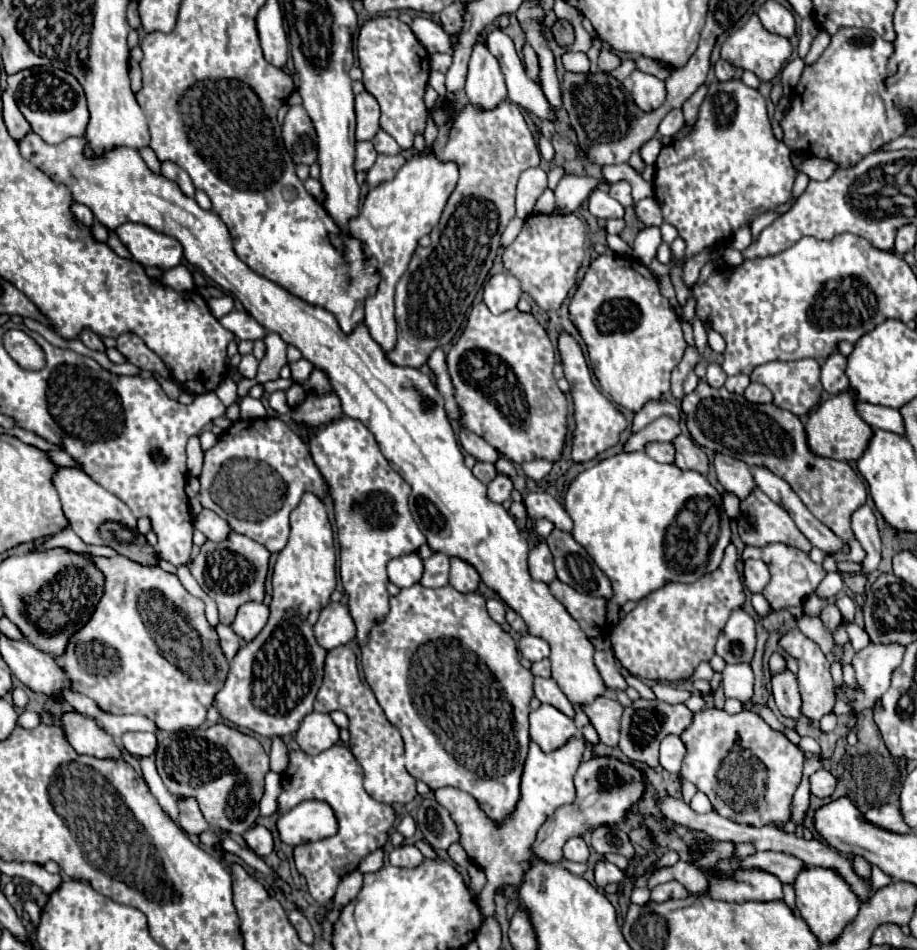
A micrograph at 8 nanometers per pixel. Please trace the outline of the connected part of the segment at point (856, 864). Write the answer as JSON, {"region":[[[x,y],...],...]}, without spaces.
{"region":[[[855,855],[851,863],[855,873],[858,873],[860,877],[864,877],[864,879],[870,879],[870,863],[866,863],[864,857]]]}

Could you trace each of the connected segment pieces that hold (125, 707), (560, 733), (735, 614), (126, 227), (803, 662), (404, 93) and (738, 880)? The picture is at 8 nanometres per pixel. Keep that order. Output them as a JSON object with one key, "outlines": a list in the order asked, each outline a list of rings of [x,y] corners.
{"outlines":[[[[118,555],[112,559],[94,557],[94,563],[106,573],[106,593],[90,621],[70,639],[66,653],[56,657],[58,665],[66,671],[74,689],[94,699],[104,711],[118,715],[140,713],[150,717],[158,729],[166,731],[200,727],[206,721],[206,713],[212,707],[216,693],[224,687],[230,669],[220,649],[218,633],[206,621],[204,603],[190,595],[176,575],[166,573],[160,567],[150,569]]],[[[540,705],[536,711],[530,713],[530,737],[534,743],[540,745],[544,753],[556,751],[570,737],[578,733],[574,721],[566,715],[562,715],[552,705]]],[[[732,611],[724,631],[716,643],[716,655],[726,663],[752,663],[756,649],[756,629],[754,619],[744,611]]],[[[124,223],[116,229],[120,241],[128,247],[134,261],[144,267],[158,267],[162,271],[182,263],[182,245],[160,231],[142,223]]],[[[794,629],[790,633],[786,633],[780,641],[780,645],[796,657],[798,661],[798,691],[800,691],[800,697],[802,697],[802,715],[808,717],[810,721],[820,721],[826,713],[832,711],[836,699],[834,699],[834,681],[832,681],[832,675],[830,675],[830,663],[828,659],[824,657],[824,653],[820,651],[820,647],[808,639],[806,635],[802,635],[802,631]]],[[[372,17],[370,21],[366,21],[360,29],[358,35],[358,63],[360,69],[364,73],[364,87],[370,95],[374,95],[374,99],[380,105],[380,129],[386,131],[388,135],[392,135],[396,139],[396,143],[402,149],[410,149],[414,143],[414,137],[418,133],[424,133],[426,121],[428,121],[428,109],[424,105],[424,89],[428,83],[428,73],[430,73],[430,55],[424,49],[424,45],[416,39],[416,35],[412,33],[412,29],[402,23],[396,17]]],[[[758,869],[752,871],[738,871],[734,877],[728,879],[714,879],[710,883],[708,895],[722,901],[732,903],[746,903],[746,901],[782,901],[782,883]]]]}

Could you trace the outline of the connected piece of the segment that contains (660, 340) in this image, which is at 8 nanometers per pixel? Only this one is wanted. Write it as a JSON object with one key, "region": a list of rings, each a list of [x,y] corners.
{"region":[[[616,253],[596,257],[580,281],[568,313],[586,343],[600,387],[618,405],[640,411],[646,401],[670,391],[670,373],[686,351],[682,325],[660,293],[656,277],[638,259]]]}

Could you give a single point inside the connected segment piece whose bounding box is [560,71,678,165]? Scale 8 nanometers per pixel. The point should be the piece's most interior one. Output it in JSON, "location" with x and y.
{"location":[599,106]}

